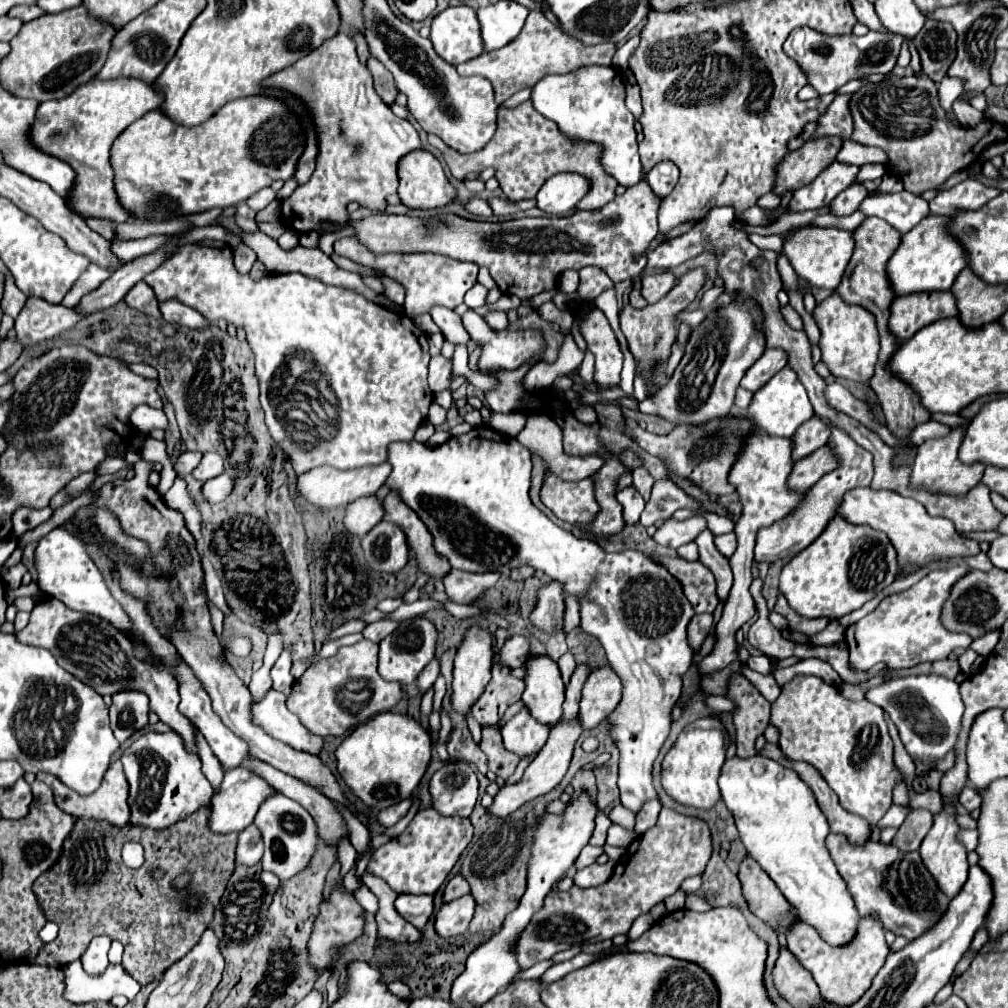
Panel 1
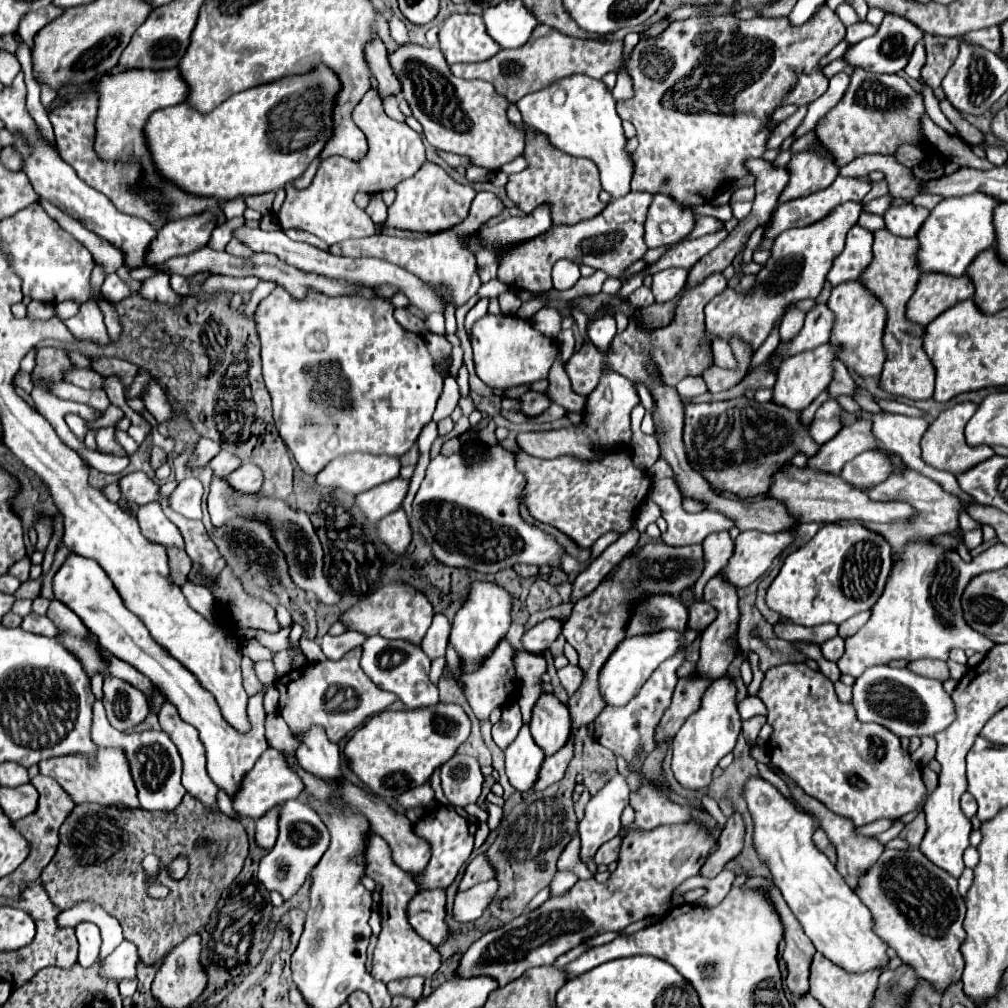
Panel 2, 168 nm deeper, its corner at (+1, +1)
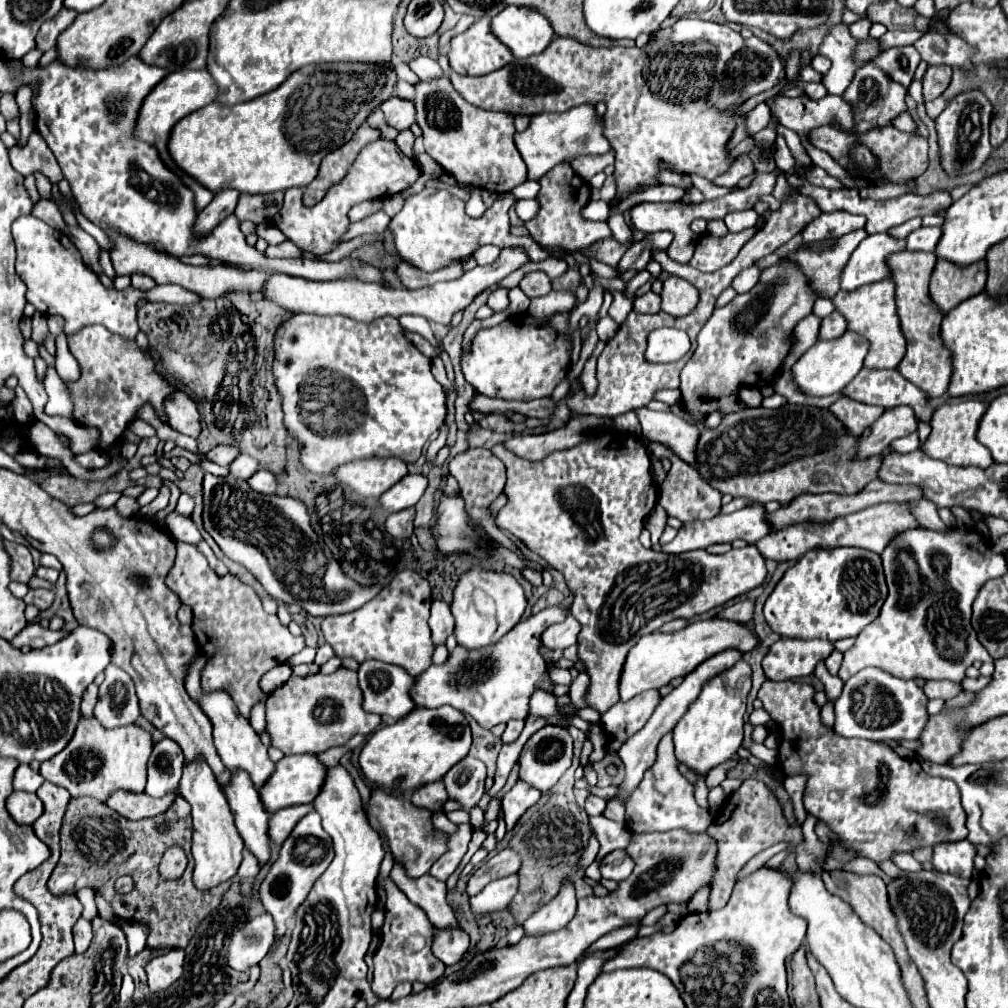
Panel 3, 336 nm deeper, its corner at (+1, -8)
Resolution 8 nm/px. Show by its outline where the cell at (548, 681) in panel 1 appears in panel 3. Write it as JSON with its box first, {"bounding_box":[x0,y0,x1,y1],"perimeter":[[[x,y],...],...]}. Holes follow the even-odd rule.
{"bounding_box":[518,726,572,792],"perimeter":[[[544,726],[520,754],[518,778],[540,792],[548,792],[572,762],[572,738],[568,730]]]}

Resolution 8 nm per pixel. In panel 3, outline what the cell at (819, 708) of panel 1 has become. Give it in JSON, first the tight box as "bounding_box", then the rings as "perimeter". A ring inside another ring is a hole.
{"bounding_box":[758,680,968,866],"perimeter":[[[766,680],[758,690],[758,700],[764,704],[764,710],[772,716],[772,720],[782,728],[778,748],[782,772],[786,776],[808,774],[804,806],[818,820],[828,824],[846,850],[854,850],[856,856],[870,858],[880,866],[884,860],[892,860],[892,856],[898,852],[912,854],[914,848],[934,846],[938,842],[958,842],[968,836],[956,782],[928,776],[916,760],[900,758],[886,744],[836,736],[832,728],[826,728],[820,722],[820,708],[814,704],[814,688],[810,684],[792,680],[788,680],[788,684],[772,684]]]}

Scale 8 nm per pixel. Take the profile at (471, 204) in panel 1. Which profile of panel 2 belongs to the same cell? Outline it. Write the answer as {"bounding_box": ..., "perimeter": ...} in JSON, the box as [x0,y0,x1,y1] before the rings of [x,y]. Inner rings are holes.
{"bounding_box":[388,161,476,231],"perimeter":[[[426,161],[416,175],[404,179],[396,187],[396,201],[388,207],[388,227],[414,229],[414,231],[442,231],[462,223],[468,217],[470,203],[476,191],[470,185],[462,185],[454,181],[440,165]]]}

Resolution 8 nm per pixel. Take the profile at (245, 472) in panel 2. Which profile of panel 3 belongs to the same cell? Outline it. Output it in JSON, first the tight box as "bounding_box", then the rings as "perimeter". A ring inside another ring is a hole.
{"bounding_box":[248,470,276,494],"perimeter":[[[258,470],[248,482],[260,494],[274,494],[276,492],[276,476],[270,470]]]}

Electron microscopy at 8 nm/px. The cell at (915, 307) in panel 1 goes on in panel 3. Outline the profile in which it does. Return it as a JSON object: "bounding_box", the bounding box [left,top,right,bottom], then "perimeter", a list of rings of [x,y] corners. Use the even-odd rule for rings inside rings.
{"bounding_box":[930,260,986,314],"perimeter":[[[938,260],[930,282],[930,296],[946,314],[966,298],[980,294],[986,288],[986,278],[986,260],[968,264],[968,268],[960,268],[960,264],[952,264],[950,260]]]}

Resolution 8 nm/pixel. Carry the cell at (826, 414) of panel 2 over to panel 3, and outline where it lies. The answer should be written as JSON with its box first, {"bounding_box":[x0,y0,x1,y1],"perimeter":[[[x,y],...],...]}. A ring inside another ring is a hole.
{"bounding_box":[830,398,884,436],"perimeter":[[[840,398],[836,400],[830,410],[840,416],[840,420],[844,420],[844,426],[848,428],[848,432],[860,436],[866,428],[870,428],[882,414],[884,408],[882,406],[870,406],[870,404],[860,404],[856,400],[848,400],[848,398]]]}

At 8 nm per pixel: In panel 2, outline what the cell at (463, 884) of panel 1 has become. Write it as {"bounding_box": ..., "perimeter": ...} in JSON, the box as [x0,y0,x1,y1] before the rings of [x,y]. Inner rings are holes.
{"bounding_box":[458,855,492,891],"perimeter":[[[478,855],[476,859],[472,859],[464,871],[464,877],[458,885],[458,891],[466,891],[470,887],[474,887],[476,883],[482,883],[482,881],[488,881],[492,879],[492,867],[488,867],[488,863],[484,863],[484,855]]]}

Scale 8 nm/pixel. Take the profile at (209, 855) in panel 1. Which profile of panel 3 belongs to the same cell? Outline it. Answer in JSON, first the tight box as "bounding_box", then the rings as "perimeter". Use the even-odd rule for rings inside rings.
{"bounding_box":[48,796,232,948],"perimeter":[[[78,796],[78,798],[70,798],[70,804],[68,804],[68,808],[66,808],[66,814],[64,814],[64,822],[62,822],[62,832],[60,832],[60,836],[62,836],[62,854],[60,854],[60,860],[58,860],[58,864],[56,864],[56,868],[54,868],[54,872],[52,872],[52,876],[50,876],[50,880],[48,880],[48,890],[52,892],[52,894],[76,894],[76,890],[78,888],[82,888],[82,886],[90,886],[92,890],[102,890],[104,892],[104,898],[106,900],[110,900],[110,904],[112,904],[112,908],[114,908],[114,914],[116,914],[116,918],[122,918],[122,920],[140,920],[140,922],[144,922],[148,928],[150,928],[150,936],[148,936],[148,946],[150,948],[184,948],[186,944],[188,944],[188,940],[194,936],[194,932],[196,932],[196,926],[208,916],[208,912],[212,910],[212,908],[216,908],[218,904],[220,904],[220,898],[222,898],[222,894],[228,890],[228,886],[232,884],[232,882],[228,882],[228,884],[220,884],[220,886],[216,886],[216,888],[212,888],[212,890],[208,890],[208,892],[202,892],[202,890],[198,890],[194,884],[192,884],[192,868],[194,868],[194,858],[192,858],[192,852],[190,852],[190,844],[192,844],[192,818],[190,818],[190,804],[184,800],[184,798],[176,798],[174,800],[174,804],[164,812],[164,814],[160,814],[160,816],[156,816],[156,818],[144,818],[144,820],[136,820],[136,822],[132,822],[132,820],[128,820],[128,818],[122,818],[120,814],[116,814],[116,812],[112,812],[104,802],[100,802],[100,800],[96,800],[96,798],[90,798],[90,796]],[[164,820],[168,822],[168,832],[160,832],[158,828],[164,824]],[[170,846],[180,846],[180,848],[184,848],[184,852],[186,852],[186,856],[188,856],[188,870],[184,870],[184,874],[180,876],[180,878],[176,878],[176,880],[166,880],[166,878],[162,878],[160,876],[160,872],[158,872],[158,864],[160,864],[160,860],[162,860],[162,854],[164,854],[164,850],[166,848],[170,848]],[[124,874],[128,874],[128,876],[132,876],[132,880],[134,880],[134,890],[130,892],[130,894],[118,894],[116,890],[114,890],[114,882],[120,878],[120,876],[124,876]]]}

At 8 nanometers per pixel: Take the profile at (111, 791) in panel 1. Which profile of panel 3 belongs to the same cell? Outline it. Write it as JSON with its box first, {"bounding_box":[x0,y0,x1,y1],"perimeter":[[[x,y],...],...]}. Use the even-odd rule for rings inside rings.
{"bounding_box":[42,714,152,802],"perimeter":[[[82,714],[68,746],[54,758],[42,762],[42,776],[48,782],[66,788],[72,796],[92,796],[106,802],[116,788],[130,788],[130,792],[144,790],[150,754],[152,736],[148,730],[136,724],[108,730],[94,716]]]}

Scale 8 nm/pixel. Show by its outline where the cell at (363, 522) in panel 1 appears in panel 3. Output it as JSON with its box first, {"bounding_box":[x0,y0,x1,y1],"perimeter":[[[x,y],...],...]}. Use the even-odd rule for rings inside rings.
{"bounding_box":[380,474,428,512],"perimeter":[[[408,474],[380,496],[380,504],[386,512],[400,512],[404,508],[412,508],[422,498],[426,486],[428,486],[426,476]]]}

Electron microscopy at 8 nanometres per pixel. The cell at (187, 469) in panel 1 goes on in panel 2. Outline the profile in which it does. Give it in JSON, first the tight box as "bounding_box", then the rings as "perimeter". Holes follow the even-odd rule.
{"bounding_box":[188,439,220,469],"perimeter":[[[200,439],[194,453],[190,455],[190,461],[188,461],[188,469],[196,469],[196,467],[204,467],[216,453],[220,451],[220,445],[210,441],[210,439]]]}

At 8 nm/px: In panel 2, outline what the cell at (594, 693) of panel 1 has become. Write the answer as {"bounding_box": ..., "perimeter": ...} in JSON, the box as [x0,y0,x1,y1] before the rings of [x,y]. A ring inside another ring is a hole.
{"bounding_box":[598,631,696,707],"perimeter":[[[662,631],[656,635],[646,635],[646,637],[632,637],[632,639],[624,639],[614,653],[608,657],[608,661],[604,663],[604,667],[600,669],[598,675],[598,685],[600,685],[600,695],[604,699],[606,705],[612,707],[622,707],[626,705],[638,691],[640,687],[646,683],[646,679],[652,675],[652,671],[668,657],[674,655],[674,651],[680,647],[680,643],[690,645],[696,639],[696,631],[688,633],[676,633],[676,631]]]}

